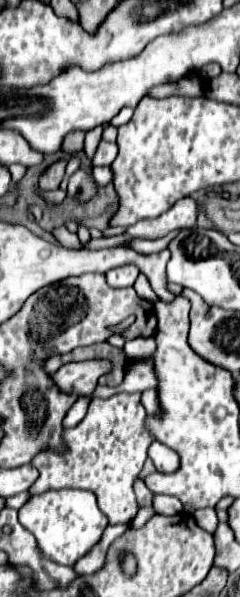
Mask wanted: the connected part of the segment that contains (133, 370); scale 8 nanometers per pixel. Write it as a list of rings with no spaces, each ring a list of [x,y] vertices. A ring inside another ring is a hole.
[[[152,358],[146,360],[128,360],[126,374],[120,386],[112,386],[112,396],[118,392],[144,392],[148,388],[158,388],[158,378]]]

